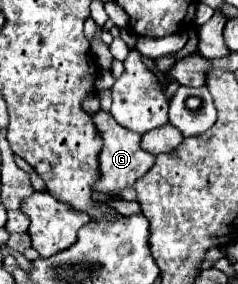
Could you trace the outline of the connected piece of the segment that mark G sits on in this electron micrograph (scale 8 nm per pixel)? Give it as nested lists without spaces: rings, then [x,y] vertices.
[[[97,111],[93,115],[93,119],[95,119],[95,127],[97,127],[97,131],[103,139],[103,147],[99,151],[99,175],[101,175],[101,179],[95,185],[95,189],[101,191],[101,193],[109,193],[109,191],[133,187],[135,181],[151,169],[151,165],[155,163],[155,157],[139,147],[141,135],[135,133],[135,131],[129,131],[127,127],[121,127],[111,117],[109,111]]]

